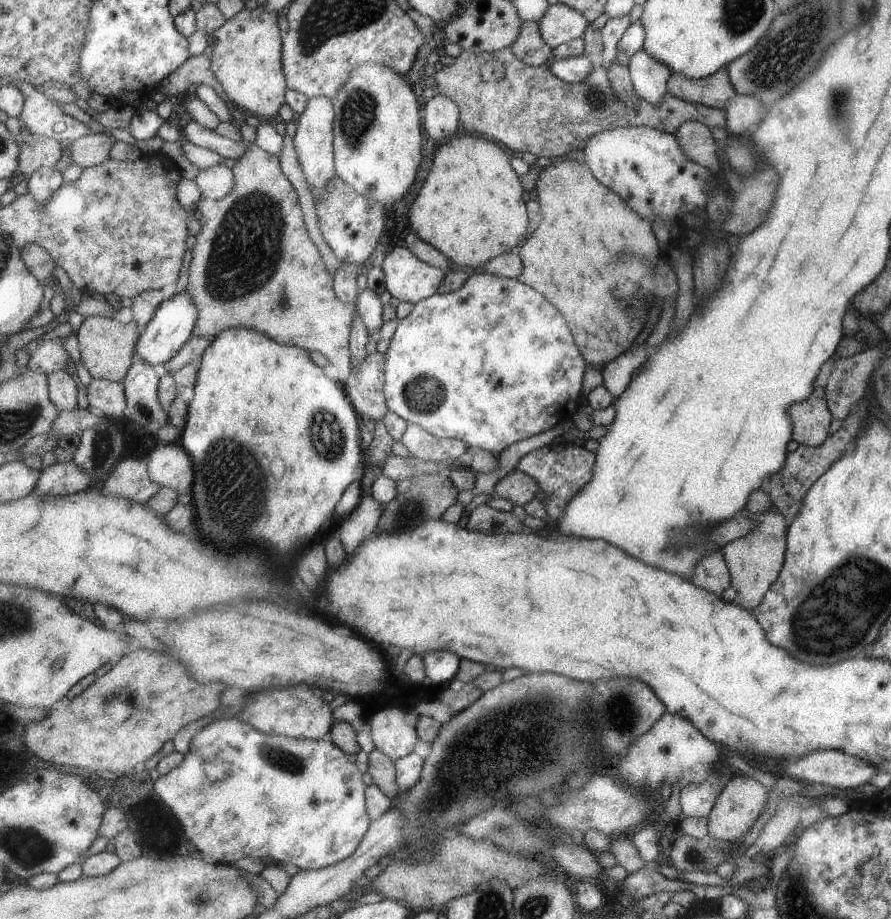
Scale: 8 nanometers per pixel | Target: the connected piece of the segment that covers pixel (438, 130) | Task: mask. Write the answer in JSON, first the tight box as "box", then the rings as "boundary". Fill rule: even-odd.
{"box":[424,94,460,140],"boundary":[[[436,94],[427,100],[424,108],[424,128],[433,140],[445,140],[457,132],[460,108],[447,95]]]}

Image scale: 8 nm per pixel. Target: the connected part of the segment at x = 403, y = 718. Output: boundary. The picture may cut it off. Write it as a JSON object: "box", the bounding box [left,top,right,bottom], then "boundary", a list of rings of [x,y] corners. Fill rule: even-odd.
{"box":[368,706,417,761],"boundary":[[[389,706],[368,718],[375,748],[398,761],[415,750],[417,729],[408,723],[408,710]]]}

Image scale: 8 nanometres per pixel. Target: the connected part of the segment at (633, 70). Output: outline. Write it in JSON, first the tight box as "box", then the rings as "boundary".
{"box":[628,49,672,105],"boundary":[[[643,49],[636,50],[628,59],[628,73],[633,90],[641,99],[656,105],[666,90],[666,82],[672,73],[670,68]]]}

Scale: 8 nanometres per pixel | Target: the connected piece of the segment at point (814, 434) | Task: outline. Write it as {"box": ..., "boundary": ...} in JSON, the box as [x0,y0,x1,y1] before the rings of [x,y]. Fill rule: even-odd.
{"box":[787,385,831,447],"boundary":[[[817,385],[803,402],[795,402],[787,416],[791,418],[791,438],[799,445],[814,447],[827,438],[831,417],[823,385]]]}

